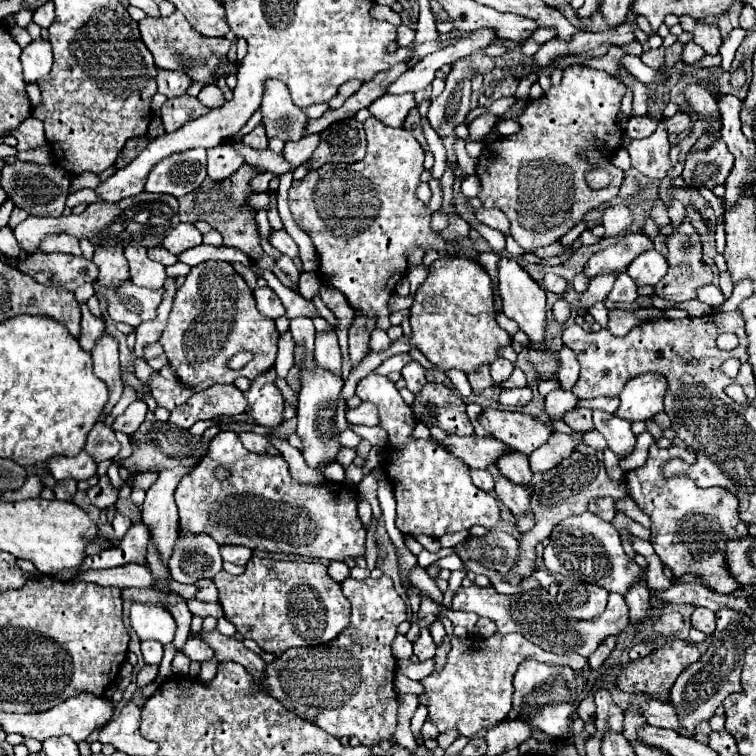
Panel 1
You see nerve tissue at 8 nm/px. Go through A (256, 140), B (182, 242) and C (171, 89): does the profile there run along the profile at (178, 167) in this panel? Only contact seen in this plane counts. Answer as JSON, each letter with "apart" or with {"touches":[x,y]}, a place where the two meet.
{"A":"apart","B":"apart","C":"apart"}

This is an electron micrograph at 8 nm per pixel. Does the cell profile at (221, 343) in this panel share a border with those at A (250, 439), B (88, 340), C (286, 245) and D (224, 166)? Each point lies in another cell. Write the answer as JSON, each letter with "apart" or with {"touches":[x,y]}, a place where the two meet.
{"A":"apart","B":"apart","C":"apart","D":"apart"}

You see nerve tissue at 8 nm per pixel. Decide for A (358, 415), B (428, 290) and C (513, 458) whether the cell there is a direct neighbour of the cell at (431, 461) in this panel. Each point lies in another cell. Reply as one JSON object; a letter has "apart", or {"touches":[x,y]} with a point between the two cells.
{"A":{"touches":[376,409]},"B":{"touches":[361,379]},"C":"apart"}

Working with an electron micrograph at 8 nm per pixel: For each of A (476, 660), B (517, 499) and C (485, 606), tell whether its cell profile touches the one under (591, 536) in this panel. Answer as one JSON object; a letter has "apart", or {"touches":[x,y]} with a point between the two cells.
{"A":"apart","B":"apart","C":{"touches":[616,592]}}

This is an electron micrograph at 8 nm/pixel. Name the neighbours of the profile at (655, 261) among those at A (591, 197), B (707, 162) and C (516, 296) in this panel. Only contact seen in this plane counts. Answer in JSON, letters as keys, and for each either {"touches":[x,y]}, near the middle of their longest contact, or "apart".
{"A":"apart","B":"apart","C":"apart"}

